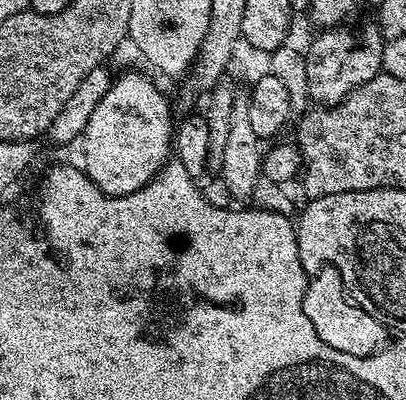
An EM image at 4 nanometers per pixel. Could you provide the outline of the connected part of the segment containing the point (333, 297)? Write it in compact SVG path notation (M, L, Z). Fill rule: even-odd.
M327 265L320 268L322 269L315 276L313 274L307 282L303 300L304 315L307 316L313 330L319 335L321 341L328 346L336 343L332 336L336 330L337 335L342 340L354 343L347 348L350 355L370 357L377 353L389 342L389 330L372 315L368 315L366 311L350 301L343 287L343 277L337 268Z

